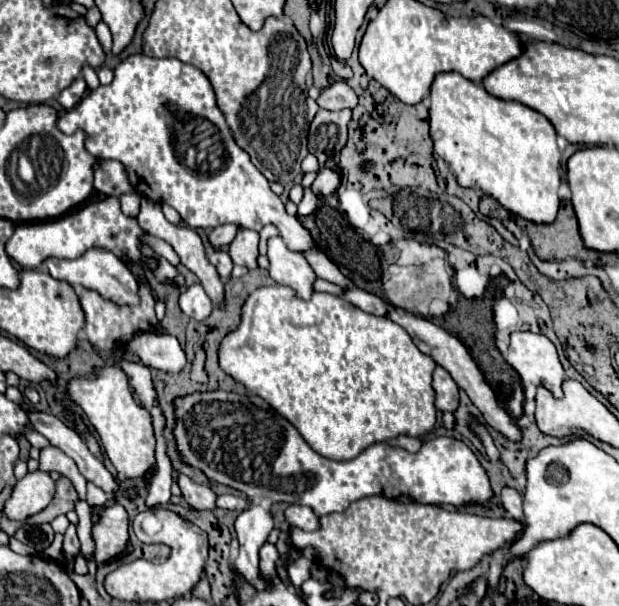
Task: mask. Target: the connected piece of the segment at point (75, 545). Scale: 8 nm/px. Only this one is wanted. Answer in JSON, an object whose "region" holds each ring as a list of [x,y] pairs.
{"region":[[[70,523],[70,527],[68,527],[66,533],[64,533],[64,547],[62,547],[62,549],[64,549],[64,553],[66,553],[68,559],[76,557],[78,551],[80,551],[80,541],[78,541],[76,525],[74,525],[74,523]]]}

